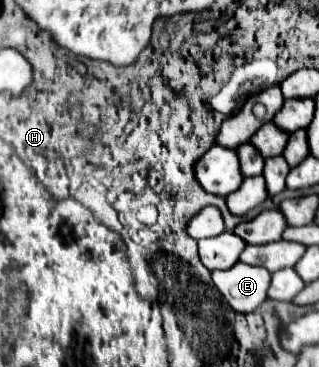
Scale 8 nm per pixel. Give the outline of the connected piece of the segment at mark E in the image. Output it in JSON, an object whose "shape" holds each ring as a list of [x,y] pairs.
{"shape":[[[238,262],[228,270],[214,270],[212,282],[226,302],[242,314],[254,312],[266,298],[272,274],[262,266]]]}

